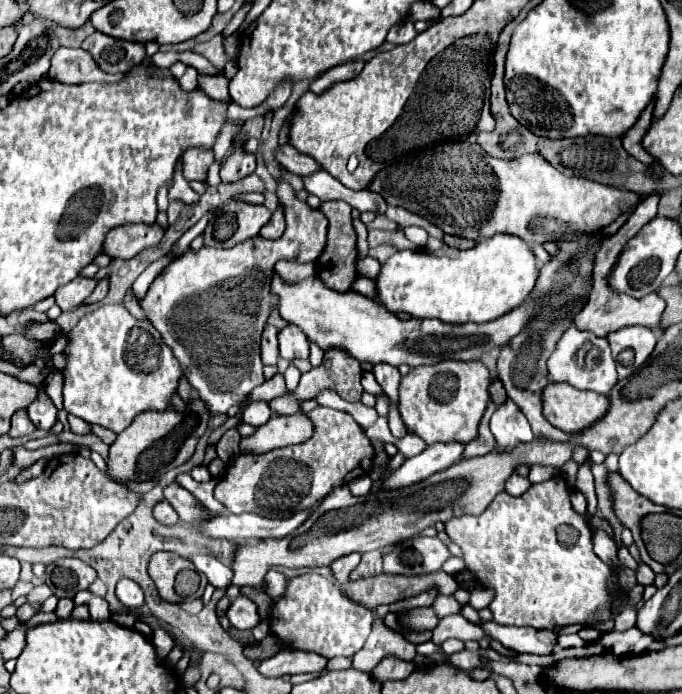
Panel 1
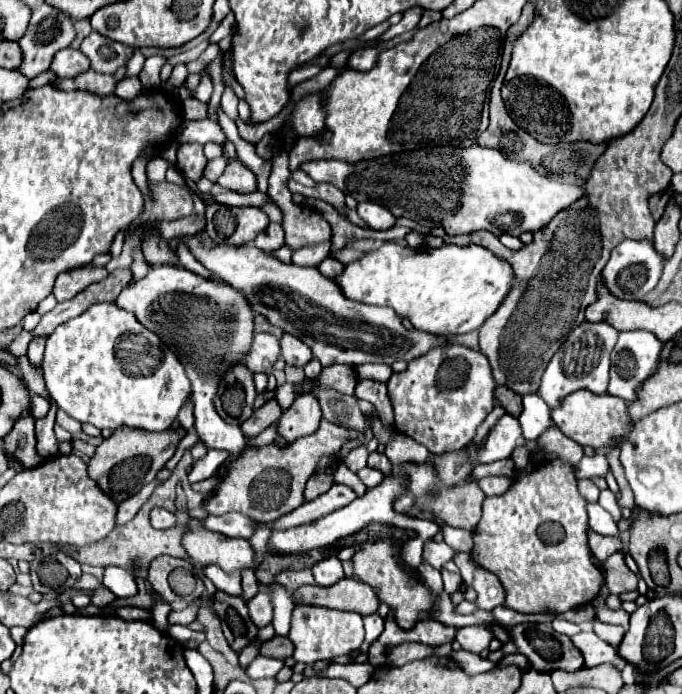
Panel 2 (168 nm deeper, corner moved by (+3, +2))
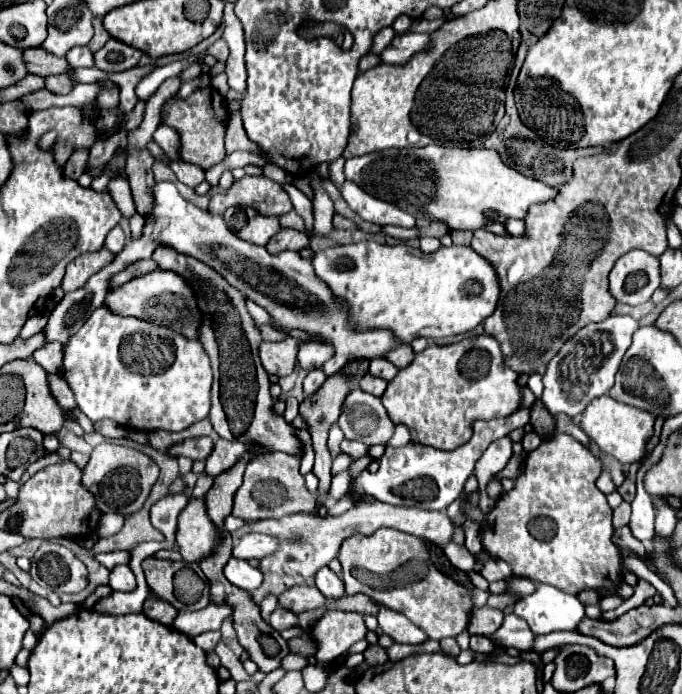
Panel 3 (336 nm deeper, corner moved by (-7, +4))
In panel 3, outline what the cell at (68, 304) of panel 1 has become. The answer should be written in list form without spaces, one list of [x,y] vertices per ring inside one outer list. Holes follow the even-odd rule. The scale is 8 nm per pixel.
[[[106,247],[100,249],[100,251],[96,251],[96,253],[80,255],[76,261],[72,261],[66,267],[66,275],[62,279],[64,293],[70,293],[70,291],[80,289],[94,273],[98,273],[100,269],[104,269],[112,261],[114,261],[114,255]]]

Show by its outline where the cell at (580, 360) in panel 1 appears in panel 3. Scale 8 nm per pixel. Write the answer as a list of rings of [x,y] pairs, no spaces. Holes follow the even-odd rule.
[[[610,315],[600,323],[586,325],[572,339],[568,339],[560,349],[560,353],[548,363],[546,375],[542,377],[544,407],[552,415],[566,413],[570,417],[576,417],[586,409],[586,405],[592,399],[608,395],[610,389],[614,387],[614,375],[620,367],[620,361],[626,349],[630,347],[632,335],[638,327],[640,327],[638,321],[630,315]]]

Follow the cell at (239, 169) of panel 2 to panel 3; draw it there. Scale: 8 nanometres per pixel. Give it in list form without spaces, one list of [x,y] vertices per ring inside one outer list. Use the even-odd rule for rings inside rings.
[[[244,175],[242,179],[234,181],[226,193],[214,195],[210,199],[208,213],[222,215],[232,205],[248,205],[262,215],[284,215],[292,211],[292,203],[286,191],[276,181],[264,175]]]

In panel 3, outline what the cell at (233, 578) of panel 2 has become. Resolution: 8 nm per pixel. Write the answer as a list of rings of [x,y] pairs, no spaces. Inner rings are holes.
[[[230,557],[230,561],[224,567],[224,575],[230,583],[244,591],[256,591],[262,585],[262,573],[260,569],[254,569],[248,561]]]

